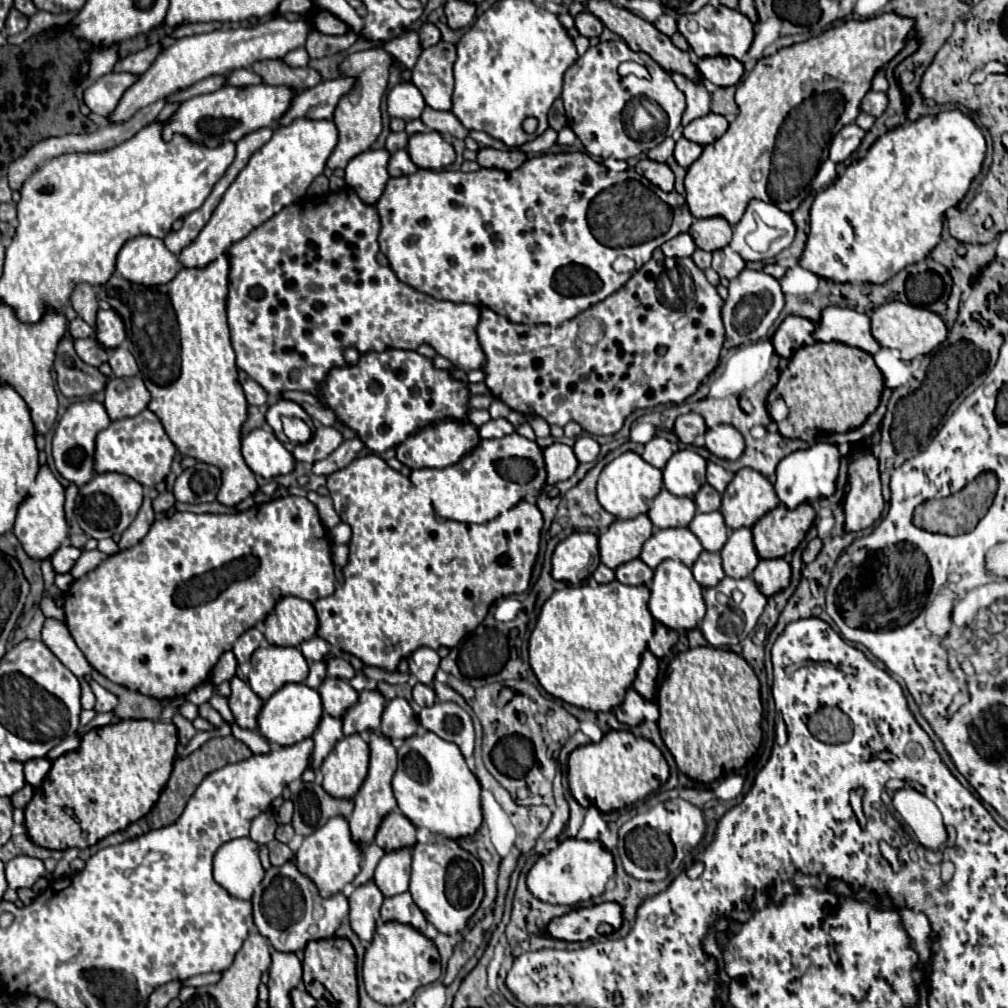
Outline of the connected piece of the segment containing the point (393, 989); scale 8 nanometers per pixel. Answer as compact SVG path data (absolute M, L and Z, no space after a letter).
M386 922L376 928L376 934L366 948L364 956L364 986L370 998L380 1004L392 1006L410 1000L420 986L432 984L440 976L440 956L432 940L428 940L412 926L400 926L398 922Z

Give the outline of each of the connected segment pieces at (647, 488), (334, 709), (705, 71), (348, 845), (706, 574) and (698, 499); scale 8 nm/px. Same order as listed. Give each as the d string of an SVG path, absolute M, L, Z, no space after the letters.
M624 452L616 460L604 466L600 478L598 478L598 500L616 518L628 520L636 518L640 514L648 512L648 504L656 498L656 494L662 490L662 472L648 464L640 454L636 452Z
M326 678L318 692L324 702L324 712L334 718L344 718L346 710L358 702L358 692L340 678Z
M714 56L698 60L700 74L716 86L732 86L742 78L742 64L730 56Z
M330 818L320 830L306 836L302 846L296 850L294 858L296 868L316 884L318 894L322 898L330 898L338 894L346 884L350 884L354 876L360 872L360 862L362 850L352 842L348 822L344 818Z
M702 552L700 558L696 560L696 564L692 566L694 578L702 588L712 588L716 586L726 574L722 570L722 562L720 562L720 554L712 554L712 552Z
M704 484L700 488L700 492L694 496L694 502L700 512L716 512L716 510L720 510L722 496L716 490L712 490L712 486Z

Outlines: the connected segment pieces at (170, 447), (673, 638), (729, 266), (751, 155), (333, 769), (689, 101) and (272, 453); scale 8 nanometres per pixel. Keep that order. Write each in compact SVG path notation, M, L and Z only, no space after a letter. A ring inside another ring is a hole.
M144 410L138 416L112 422L106 430L98 434L94 468L100 474L120 472L120 474L134 478L142 486L156 486L168 476L174 454L176 454L176 446L166 436L160 420L150 410Z
M656 624L656 630L654 630L654 636L652 640L648 642L648 650L656 656L656 658L662 658L666 656L672 646L678 642L678 634L674 630L668 630L666 626L662 624Z
M730 246L720 248L720 250L714 252L712 268L714 268L722 278L726 278L726 280L736 278L736 276L744 270L744 266L746 266L746 262L744 262Z
M880 14L876 18L866 20L848 20L840 26L834 26L826 30L824 34L810 38L808 42L792 44L788 48L778 50L772 56L766 56L758 60L750 76L738 86L736 90L736 104L740 108L738 118L728 126L724 136L720 136L714 144L708 144L700 158L688 168L686 172L686 200L690 206L690 212L694 218L712 218L720 216L730 226L736 226L752 198L770 202L770 196L766 192L768 174L770 174L770 156L774 150L774 138L778 134L780 124L788 116L788 112L800 104L804 98L810 98L812 92L840 92L844 98L844 110L840 114L840 124L852 124L856 116L860 114L860 100L870 90L872 76L878 68L886 66L902 48L904 40L910 34L914 22L908 18L900 18L898 14Z
M360 734L340 740L320 766L324 790L334 798L354 798L368 774L370 748Z
M672 74L672 80L686 96L686 110L682 116L682 126L710 112L710 94L702 84L688 82L688 78L684 78L682 74Z
M264 428L252 430L242 440L242 456L250 470L266 480L284 476L296 468L294 456L282 446L274 432L266 432Z

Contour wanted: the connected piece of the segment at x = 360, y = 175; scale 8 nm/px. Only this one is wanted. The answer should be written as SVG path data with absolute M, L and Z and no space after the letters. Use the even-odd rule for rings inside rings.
M366 150L354 156L344 168L344 180L350 188L356 190L362 202L376 204L380 194L384 192L388 176L388 158L386 150Z

